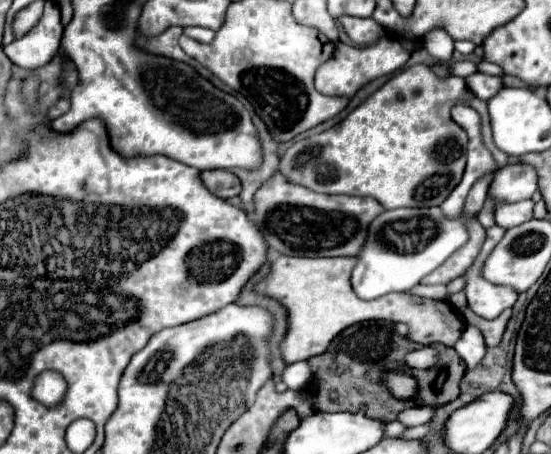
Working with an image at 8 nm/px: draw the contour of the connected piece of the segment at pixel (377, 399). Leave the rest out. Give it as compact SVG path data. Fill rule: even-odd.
M363 321L363 323L355 323L355 325L347 327L345 331L341 331L331 341L331 345L327 347L325 353L307 359L315 379L311 379L311 385L305 389L305 397L311 401L315 411L323 411L323 413L329 413L329 411L359 413L359 411L363 411L367 417L379 419L379 421L385 421L385 423L395 421L397 413L407 409L409 403L415 403L415 407L421 407L421 405L439 407L439 405L445 405L445 403L457 399L459 397L459 379L463 377L463 373L467 369L465 361L455 353L455 349L435 343L433 347L439 353L439 363L435 367L427 369L427 371L413 369L413 367L409 367L405 363L405 355L409 351L413 351L413 349L419 349L419 347L421 345L411 343L409 339L397 335L393 331L393 323L389 323L389 321L379 321L379 323L377 321ZM385 369L413 375L419 381L417 397L409 399L409 401L397 401L397 399L389 397L389 393L383 389L383 385L379 381L379 377L381 377L381 373ZM439 371L447 373L445 389L449 389L449 391L453 389L453 397L443 397L443 393L437 393L435 379L437 379ZM331 391L337 391L337 399L329 397ZM379 407L391 407L391 409L379 409Z

